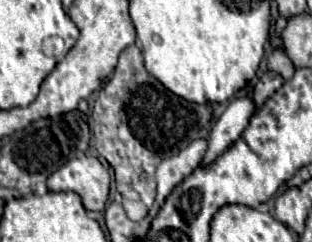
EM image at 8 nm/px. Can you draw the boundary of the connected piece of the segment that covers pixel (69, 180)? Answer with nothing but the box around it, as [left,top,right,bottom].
[47,156,109,210]

